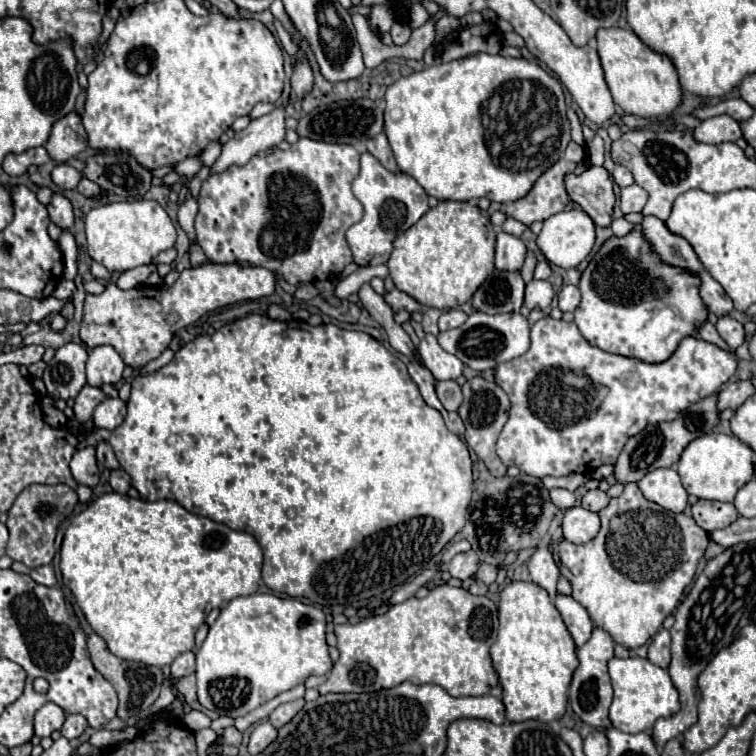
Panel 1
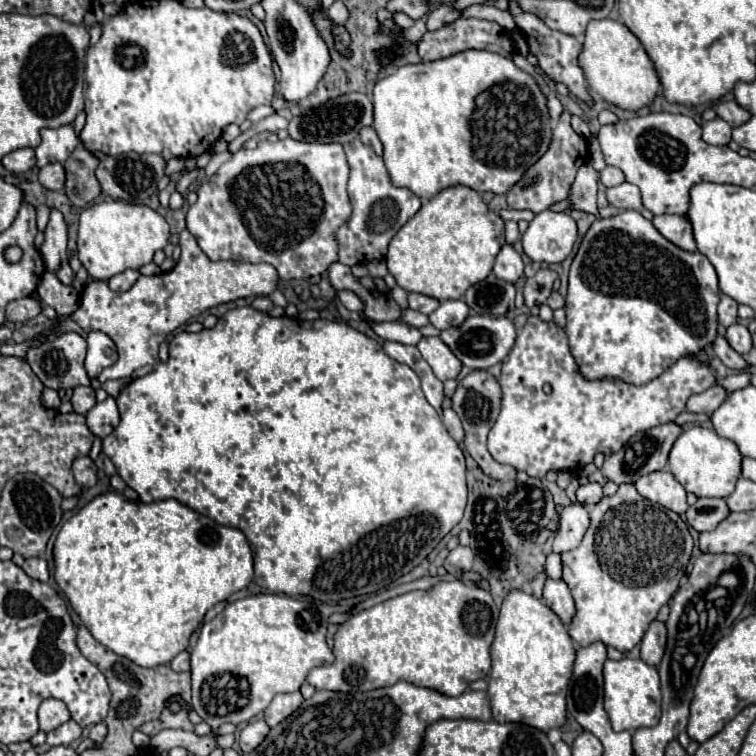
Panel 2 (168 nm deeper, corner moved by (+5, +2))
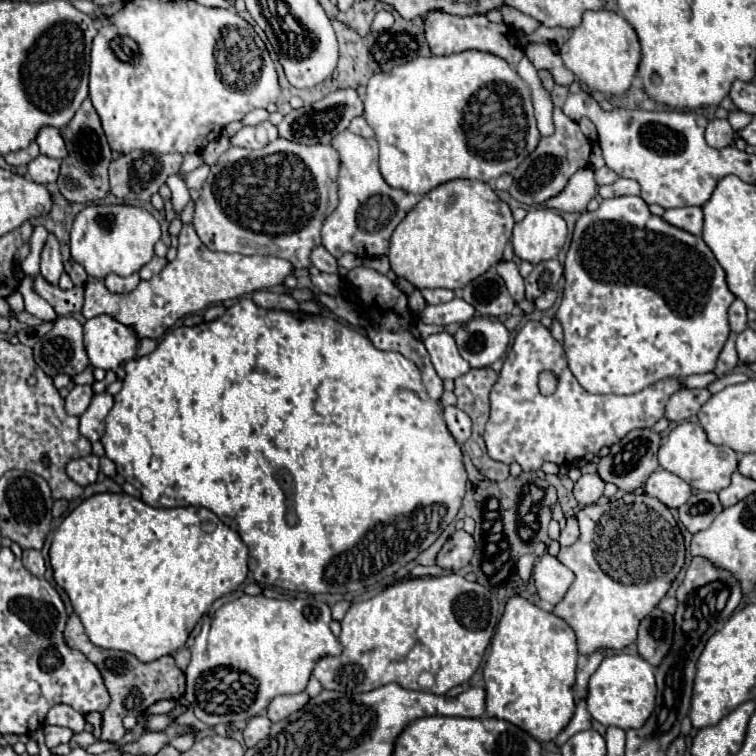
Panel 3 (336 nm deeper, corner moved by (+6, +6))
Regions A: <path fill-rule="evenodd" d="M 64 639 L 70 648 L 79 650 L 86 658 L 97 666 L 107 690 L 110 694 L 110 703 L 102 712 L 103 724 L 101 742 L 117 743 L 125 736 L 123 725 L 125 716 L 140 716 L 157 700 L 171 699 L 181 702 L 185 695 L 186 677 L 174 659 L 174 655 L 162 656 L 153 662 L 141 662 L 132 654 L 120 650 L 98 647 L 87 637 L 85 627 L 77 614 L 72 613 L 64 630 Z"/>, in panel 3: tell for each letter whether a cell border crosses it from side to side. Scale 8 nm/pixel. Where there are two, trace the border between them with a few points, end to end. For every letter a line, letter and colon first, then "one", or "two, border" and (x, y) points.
A: one

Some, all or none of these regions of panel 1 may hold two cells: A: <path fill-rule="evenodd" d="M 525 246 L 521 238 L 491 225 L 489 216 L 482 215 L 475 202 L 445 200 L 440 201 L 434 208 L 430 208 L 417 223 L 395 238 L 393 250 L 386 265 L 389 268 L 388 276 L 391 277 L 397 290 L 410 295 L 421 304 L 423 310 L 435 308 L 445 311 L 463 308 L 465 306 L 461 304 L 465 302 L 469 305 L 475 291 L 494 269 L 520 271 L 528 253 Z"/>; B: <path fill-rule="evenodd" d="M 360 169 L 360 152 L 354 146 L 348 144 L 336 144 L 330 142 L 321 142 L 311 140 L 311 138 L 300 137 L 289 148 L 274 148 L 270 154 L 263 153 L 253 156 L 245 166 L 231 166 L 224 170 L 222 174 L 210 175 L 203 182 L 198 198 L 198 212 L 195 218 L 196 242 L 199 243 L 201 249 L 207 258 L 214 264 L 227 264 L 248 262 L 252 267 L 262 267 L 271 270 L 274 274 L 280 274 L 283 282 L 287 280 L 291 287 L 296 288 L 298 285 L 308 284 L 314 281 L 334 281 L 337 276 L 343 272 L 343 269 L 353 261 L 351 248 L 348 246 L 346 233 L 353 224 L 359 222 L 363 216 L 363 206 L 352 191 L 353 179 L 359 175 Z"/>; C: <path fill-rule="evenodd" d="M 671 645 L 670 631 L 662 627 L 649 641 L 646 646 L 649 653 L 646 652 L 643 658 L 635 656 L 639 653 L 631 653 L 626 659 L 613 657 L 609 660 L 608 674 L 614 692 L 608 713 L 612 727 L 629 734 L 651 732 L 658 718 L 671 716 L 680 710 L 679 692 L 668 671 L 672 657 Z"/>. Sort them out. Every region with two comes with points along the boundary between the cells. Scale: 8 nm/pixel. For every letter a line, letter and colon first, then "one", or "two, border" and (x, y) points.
A: two, border (497, 228), (493, 250), (494, 268)
B: one
C: two, border (646, 655), (651, 662), (667, 670)

